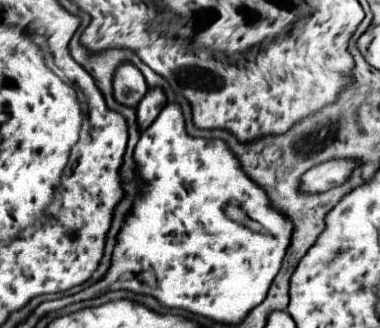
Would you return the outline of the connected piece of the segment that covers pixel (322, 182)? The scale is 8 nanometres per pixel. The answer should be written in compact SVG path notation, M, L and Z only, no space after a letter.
M333 159L327 163L321 163L313 169L307 171L307 175L301 177L303 185L301 189L307 193L315 193L315 191L327 191L333 189L341 183L345 183L351 177L351 171L355 171L355 167L359 167L359 159Z

